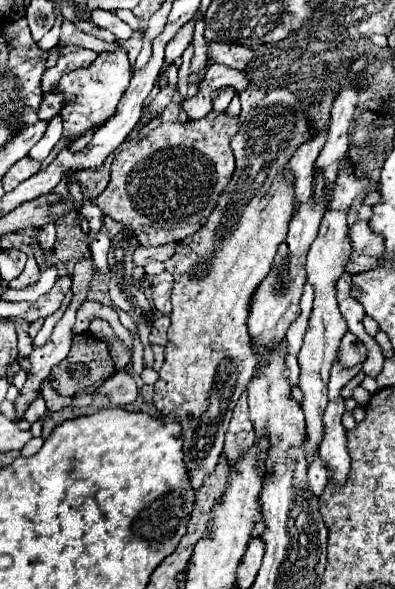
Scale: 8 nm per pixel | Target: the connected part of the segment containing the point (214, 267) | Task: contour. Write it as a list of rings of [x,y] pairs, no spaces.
[[[288,89],[266,93],[266,97],[258,103],[258,107],[252,109],[250,117],[242,123],[240,131],[230,141],[236,157],[236,169],[224,193],[220,195],[216,209],[210,213],[208,221],[196,233],[180,241],[174,255],[164,261],[166,271],[174,277],[170,313],[172,323],[168,329],[166,361],[158,373],[158,381],[154,383],[154,407],[156,417],[170,417],[182,425],[184,467],[188,469],[194,491],[198,491],[204,479],[212,475],[212,469],[216,469],[232,409],[256,367],[248,337],[248,301],[252,299],[256,285],[260,285],[260,281],[268,275],[276,249],[288,233],[294,197],[292,185],[284,181],[282,171],[288,157],[292,157],[296,151],[296,145],[310,137],[308,131],[310,127],[298,97],[294,97]]]

